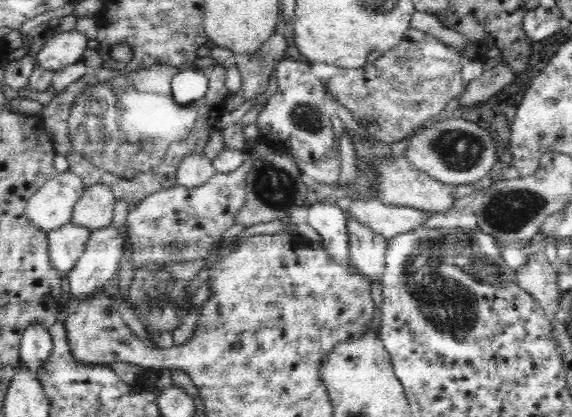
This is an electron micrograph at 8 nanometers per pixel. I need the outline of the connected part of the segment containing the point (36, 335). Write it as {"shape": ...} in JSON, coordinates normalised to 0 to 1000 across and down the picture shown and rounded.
{"shape":[[[54,777],[42,791],[35,830],[35,871],[44,875],[61,904],[75,885],[93,839],[93,813],[86,794],[73,777]]]}

